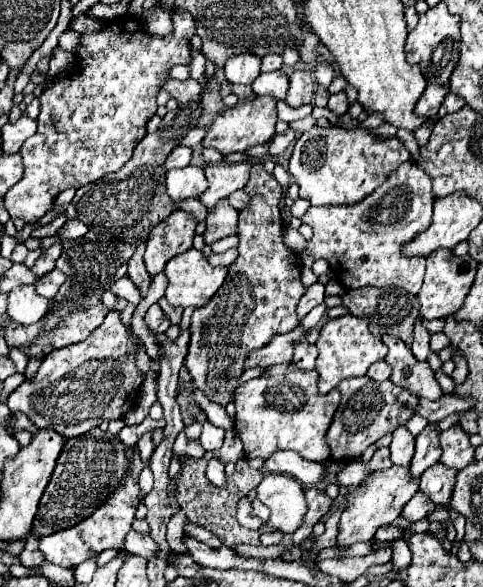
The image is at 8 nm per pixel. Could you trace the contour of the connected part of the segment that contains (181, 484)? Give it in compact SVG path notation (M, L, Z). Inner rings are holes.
M234 429L226 430L223 445L220 449L212 452L207 451L202 458L194 460L194 458L182 458L182 472L174 484L174 496L180 504L180 508L186 512L188 520L214 532L222 544L226 546L232 546L232 544L254 544L254 546L260 546L260 532L254 532L254 530L246 530L238 524L236 520L236 506L242 498L248 496L250 490L254 490L260 480L262 480L262 472L260 470L254 470L246 464L244 460L243 444ZM211 458L218 458L224 464L236 463L236 472L232 478L228 478L226 482L226 488L216 488L212 486L206 478L206 469L208 462Z

